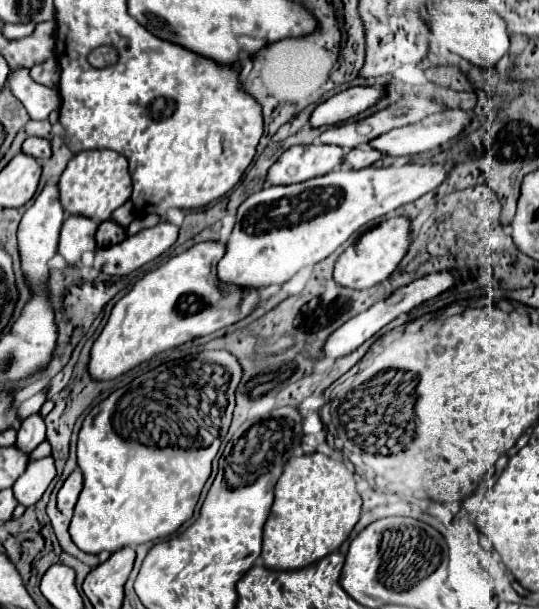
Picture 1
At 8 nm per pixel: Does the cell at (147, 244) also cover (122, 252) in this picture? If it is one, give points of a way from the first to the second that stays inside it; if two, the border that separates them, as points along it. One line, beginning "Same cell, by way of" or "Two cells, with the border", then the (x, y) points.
Same cell, by way of (135, 247)

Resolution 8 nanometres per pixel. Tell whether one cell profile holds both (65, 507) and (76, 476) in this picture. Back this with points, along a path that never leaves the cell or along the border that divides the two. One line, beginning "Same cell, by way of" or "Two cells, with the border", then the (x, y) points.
Same cell, by way of (60, 504)

